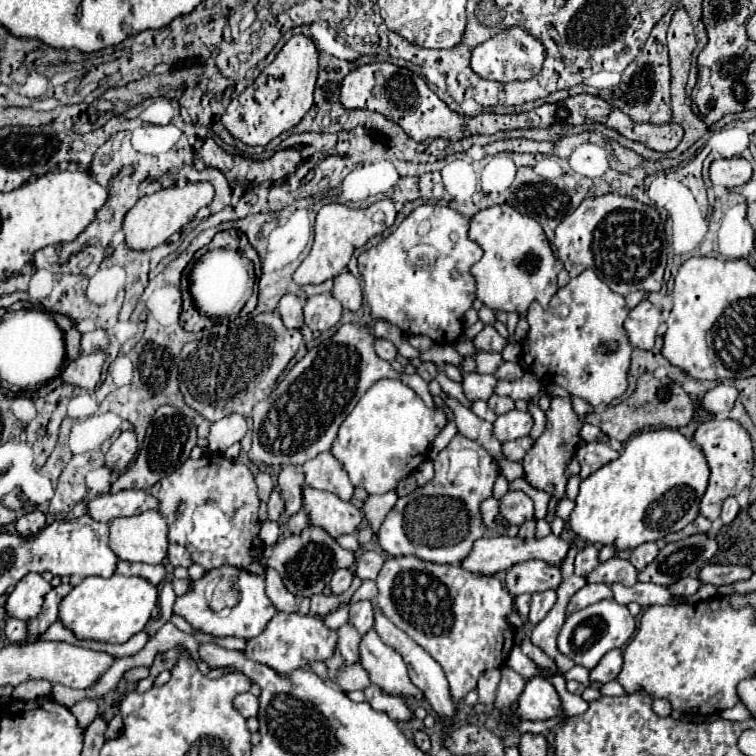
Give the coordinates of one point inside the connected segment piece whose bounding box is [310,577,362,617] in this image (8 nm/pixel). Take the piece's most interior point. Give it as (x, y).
(320, 605)

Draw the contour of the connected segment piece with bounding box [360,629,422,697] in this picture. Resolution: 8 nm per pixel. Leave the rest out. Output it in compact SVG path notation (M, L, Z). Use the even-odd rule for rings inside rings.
M370 629L360 641L360 665L368 671L370 681L382 691L392 695L422 697L422 693L410 683L400 653L386 647L374 629Z

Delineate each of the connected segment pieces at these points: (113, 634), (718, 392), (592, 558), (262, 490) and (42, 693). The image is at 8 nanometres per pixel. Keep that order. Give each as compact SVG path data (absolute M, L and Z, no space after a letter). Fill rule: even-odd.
M112 575L108 579L104 577L86 577L80 585L76 585L60 603L60 615L58 619L76 633L80 639L94 639L94 641L106 641L106 643L126 643L132 635L140 633L146 623L152 617L152 611L158 605L158 589L142 579L142 577L122 577L122 575Z
M720 383L702 397L702 407L714 415L728 413L734 407L736 397L738 397L738 391L734 387Z
M586 545L584 549L578 551L576 561L574 561L576 575L586 577L596 565L598 565L598 549L596 549L596 545Z
M258 473L256 475L256 485L258 485L258 497L266 505L268 497L270 497L270 493L274 489L274 481L272 481L272 477L268 473Z
M26 681L18 687L14 687L12 699L14 701L34 701L34 699L44 699L52 691L50 681Z

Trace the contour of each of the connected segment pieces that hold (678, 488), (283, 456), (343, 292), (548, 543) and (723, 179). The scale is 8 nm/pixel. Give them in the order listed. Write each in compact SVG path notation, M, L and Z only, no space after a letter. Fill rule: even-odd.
M676 429L642 431L632 435L618 459L606 463L596 473L580 483L580 493L576 497L576 509L570 515L570 527L576 535L590 543L614 543L618 549L634 549L642 543L662 539L668 533L680 531L690 525L700 513L700 501L706 493L710 479L710 467L702 449L686 439Z
M342 325L340 331L320 343L318 347L310 349L302 361L298 361L290 373L280 381L280 385L272 391L272 395L266 401L256 403L252 411L254 419L254 437L252 437L252 447L248 451L248 459L252 463L264 463L268 467L280 467L280 465L304 465L304 461L330 451L338 429L342 421L352 413L360 397L370 389L370 385L378 379L400 379L400 375L390 367L388 361L382 361L376 357L372 349L374 335L370 333L368 327L362 325Z
M350 271L334 279L332 297L336 297L348 311L358 311L362 307L362 289L360 289L358 279Z
M498 535L498 537L484 537L480 541L476 541L472 553L462 561L462 567L472 571L472 573L482 573L482 575L496 575L500 571L510 569L516 563L524 563L530 559L542 559L552 567L560 567L562 561L566 559L568 551L570 551L572 543L564 537L556 537L556 535L548 535L544 539L520 539L520 537L508 537L508 535Z
M744 157L716 159L710 165L710 179L714 185L734 189L744 185L752 177L752 167Z

